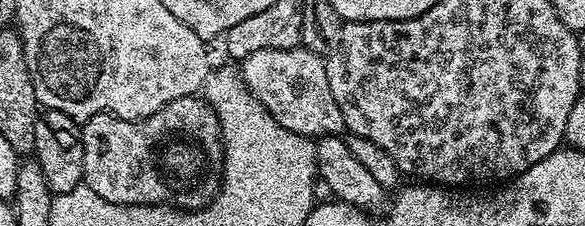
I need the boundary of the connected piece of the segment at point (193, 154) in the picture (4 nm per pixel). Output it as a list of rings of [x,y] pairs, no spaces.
[[[197,95],[168,102],[147,120],[122,120],[111,112],[90,116],[82,124],[84,174],[82,179],[100,198],[113,204],[165,204],[183,210],[206,208],[222,186],[222,131],[220,122],[205,99]]]

